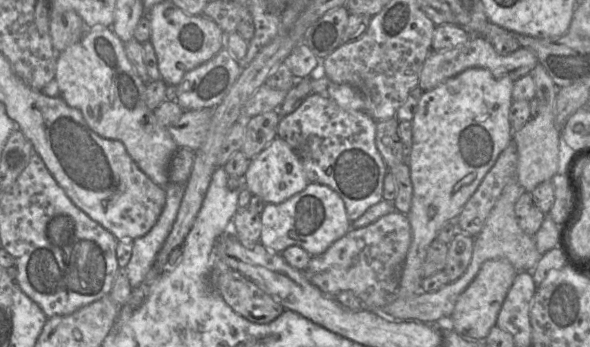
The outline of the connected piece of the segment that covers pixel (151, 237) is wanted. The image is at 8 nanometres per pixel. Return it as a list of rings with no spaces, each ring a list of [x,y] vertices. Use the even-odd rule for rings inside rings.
[[[168,182],[164,189],[165,205],[156,223],[144,236],[132,241],[131,258],[124,267],[131,288],[138,287],[152,268],[157,254],[176,220],[184,196],[185,185]]]

